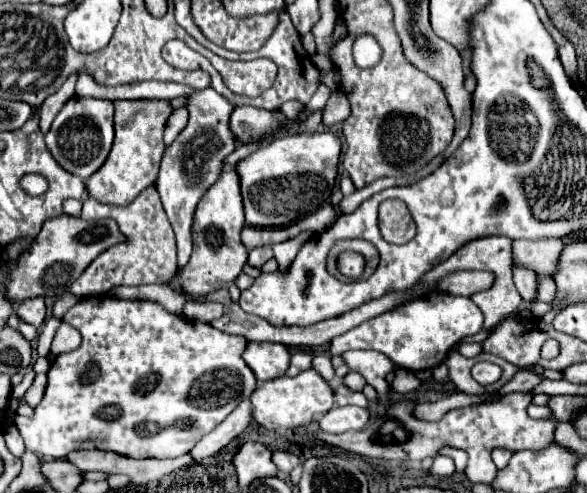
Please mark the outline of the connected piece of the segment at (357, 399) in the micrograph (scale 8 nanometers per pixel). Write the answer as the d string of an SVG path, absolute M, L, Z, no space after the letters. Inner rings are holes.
M336 385L334 393L336 393L336 403L338 405L360 405L360 407L368 407L368 399L366 399L366 395L362 391L354 393L354 391L348 391L344 385Z

